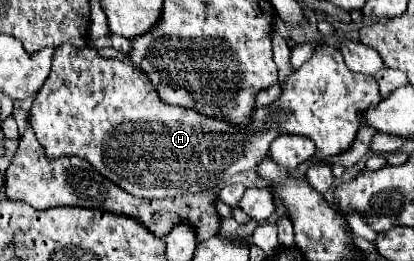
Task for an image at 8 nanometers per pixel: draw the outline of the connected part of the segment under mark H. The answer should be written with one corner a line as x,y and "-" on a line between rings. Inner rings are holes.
323,42
317,44
317,50
309,62
285,78
281,84
281,98
277,98
277,102
255,108
247,124
233,126
231,122
197,114
197,110
185,110
183,106
161,102
155,86
141,70
137,70
137,66
115,58
101,58
97,50
89,46
77,48
61,44
53,54
49,78
35,94
35,102
31,106
31,124
47,158
79,156
137,198
175,198
185,192
219,190
219,186
225,184
233,174
255,168
257,162
267,156
269,144
281,134
311,138
317,146
319,158
341,154
351,146
361,126
361,110
373,106
377,100
381,100
381,96
375,78
353,74
345,66
341,52

